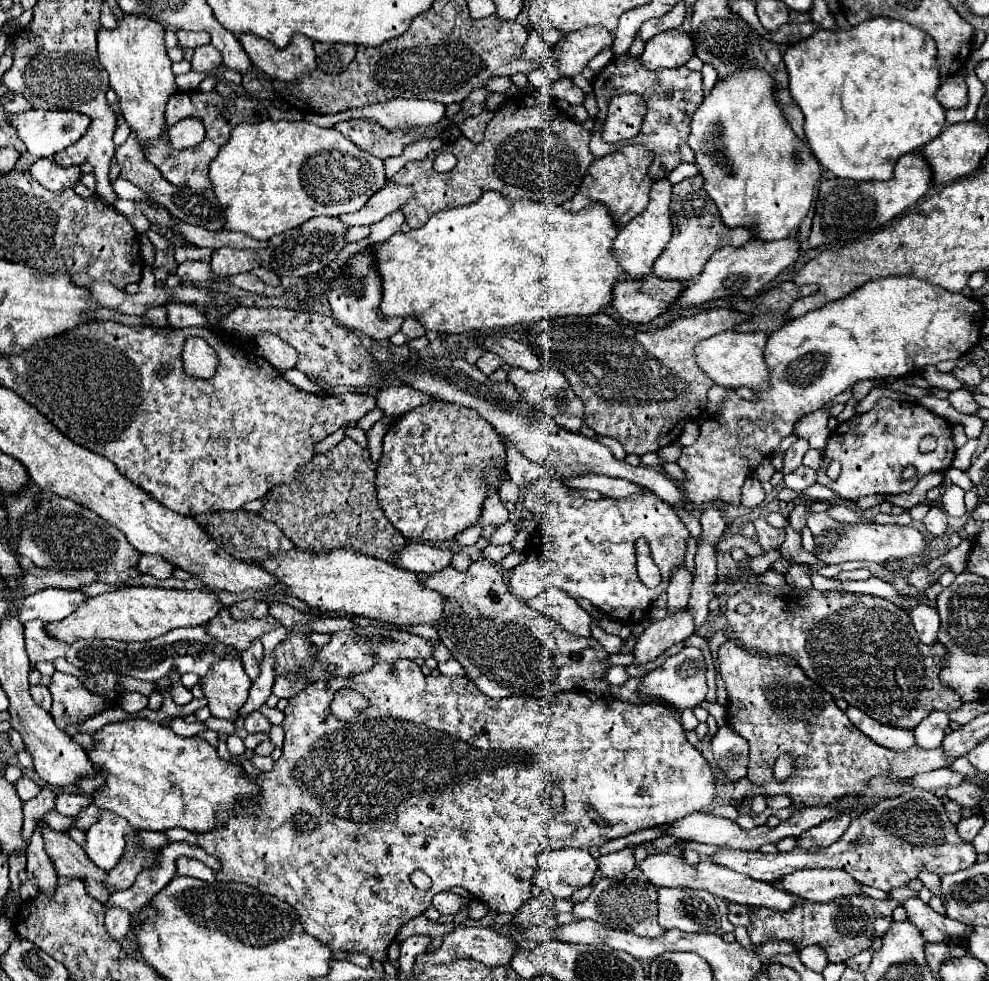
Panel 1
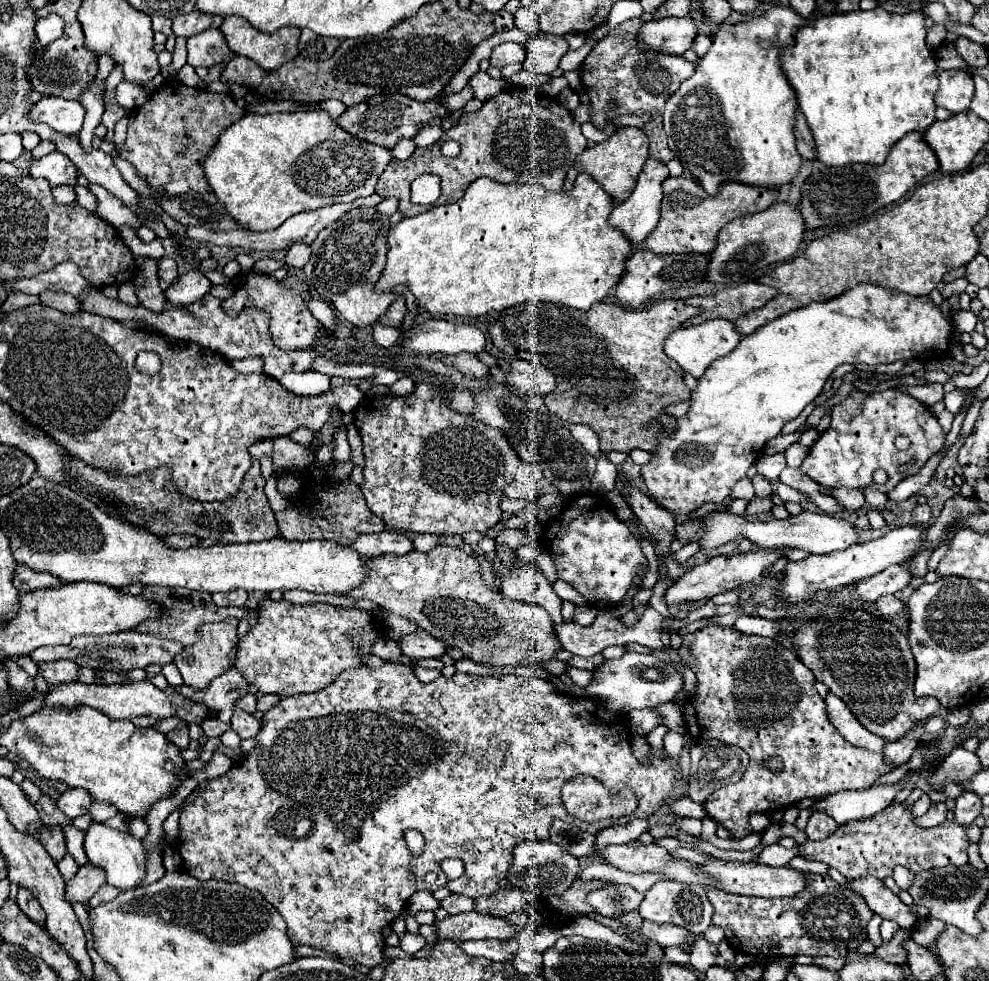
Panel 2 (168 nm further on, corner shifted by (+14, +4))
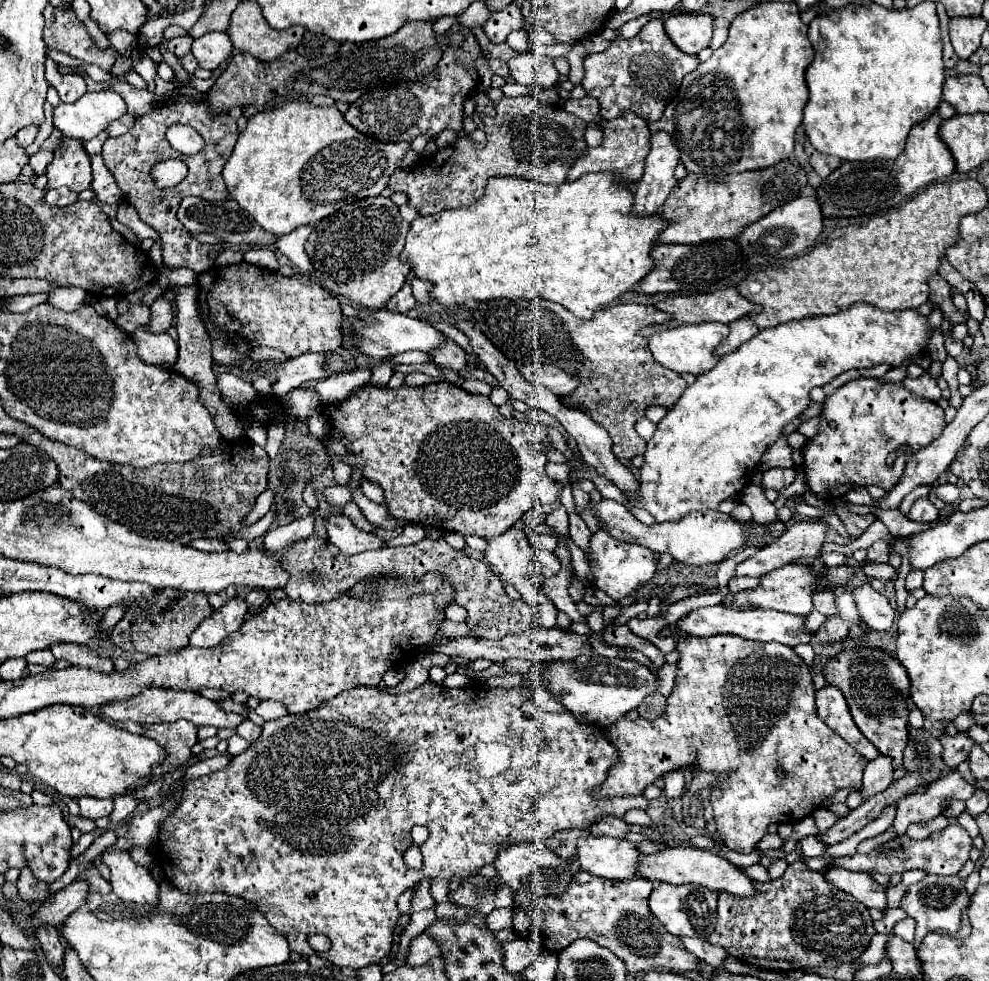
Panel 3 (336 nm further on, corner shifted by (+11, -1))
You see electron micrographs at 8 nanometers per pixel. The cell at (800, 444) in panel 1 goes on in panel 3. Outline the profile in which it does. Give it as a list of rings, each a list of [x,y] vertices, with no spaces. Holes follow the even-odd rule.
[[[771,467],[771,469],[767,469],[767,471],[763,473],[761,483],[763,483],[765,489],[775,489],[775,491],[779,491],[779,489],[783,489],[785,485],[793,483],[793,479],[795,479],[795,469]]]

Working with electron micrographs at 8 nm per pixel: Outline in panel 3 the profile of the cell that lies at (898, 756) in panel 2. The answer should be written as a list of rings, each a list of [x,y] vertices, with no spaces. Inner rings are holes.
[[[887,755],[869,761],[863,773],[863,797],[869,799],[871,795],[885,791],[889,783],[893,783],[893,771],[893,759]]]

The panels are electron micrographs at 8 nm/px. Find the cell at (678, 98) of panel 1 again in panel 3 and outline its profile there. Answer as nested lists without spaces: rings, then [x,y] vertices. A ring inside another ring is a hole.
[[[651,19],[635,37],[617,37],[603,53],[585,57],[585,77],[581,81],[589,97],[595,97],[601,105],[605,119],[617,119],[631,111],[643,119],[661,119],[667,103],[675,97],[679,83],[691,71],[695,71],[699,59],[695,55],[681,53],[663,29],[663,21]]]

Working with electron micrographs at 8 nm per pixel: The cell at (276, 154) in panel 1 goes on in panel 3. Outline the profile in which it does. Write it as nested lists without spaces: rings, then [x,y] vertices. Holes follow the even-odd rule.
[[[289,101],[281,107],[259,111],[249,121],[245,131],[239,133],[235,149],[223,167],[223,179],[229,197],[239,203],[265,231],[285,235],[299,225],[319,223],[347,203],[365,197],[377,197],[399,167],[409,143],[383,143],[361,135],[353,129],[337,107],[313,107],[303,101]]]

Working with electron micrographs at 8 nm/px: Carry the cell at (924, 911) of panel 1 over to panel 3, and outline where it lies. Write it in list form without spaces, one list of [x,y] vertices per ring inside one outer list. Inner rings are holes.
[[[831,867],[825,879],[831,881],[835,887],[843,889],[845,893],[853,895],[865,907],[875,907],[883,913],[887,911],[887,889],[881,887],[869,873],[853,873],[847,869]]]

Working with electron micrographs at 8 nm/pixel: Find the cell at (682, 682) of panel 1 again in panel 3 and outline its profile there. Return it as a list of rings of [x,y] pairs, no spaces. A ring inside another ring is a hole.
[[[601,655],[579,657],[569,663],[549,663],[547,669],[533,667],[531,673],[525,673],[523,685],[527,687],[545,687],[543,681],[549,681],[547,689],[577,717],[587,723],[599,721],[601,725],[611,725],[629,711],[637,709],[645,697],[657,691],[659,681],[645,665],[633,659],[609,659]]]

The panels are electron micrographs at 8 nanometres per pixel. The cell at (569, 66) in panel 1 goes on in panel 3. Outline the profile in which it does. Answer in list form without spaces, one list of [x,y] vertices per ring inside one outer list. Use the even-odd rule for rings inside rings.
[[[533,51],[515,55],[507,63],[513,79],[527,87],[547,89],[547,87],[553,87],[559,79],[559,71],[555,69],[553,59],[545,55],[537,55]]]

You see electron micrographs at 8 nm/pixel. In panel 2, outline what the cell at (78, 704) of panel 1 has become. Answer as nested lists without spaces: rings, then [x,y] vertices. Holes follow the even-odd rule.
[[[142,680],[142,682],[126,682],[126,684],[80,684],[80,682],[68,682],[68,684],[58,684],[46,694],[46,706],[60,706],[60,708],[78,708],[78,706],[90,706],[112,720],[132,720],[136,716],[152,716],[152,718],[180,718],[188,724],[196,722],[202,724],[208,716],[210,710],[200,704],[192,702],[190,698],[182,696],[176,692],[176,688],[168,686],[164,690],[156,688],[152,682]]]

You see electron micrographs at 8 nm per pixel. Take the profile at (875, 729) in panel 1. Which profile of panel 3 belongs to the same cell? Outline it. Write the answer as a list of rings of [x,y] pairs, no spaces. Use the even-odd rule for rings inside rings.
[[[825,685],[821,691],[817,691],[817,713],[819,717],[835,731],[839,733],[853,749],[857,749],[863,757],[875,759],[879,755],[877,747],[871,747],[863,735],[859,735],[859,729],[855,727],[855,721],[851,719],[849,707],[845,703],[845,697],[837,687]]]

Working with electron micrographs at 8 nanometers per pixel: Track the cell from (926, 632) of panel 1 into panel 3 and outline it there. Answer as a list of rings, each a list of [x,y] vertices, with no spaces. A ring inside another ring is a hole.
[[[869,583],[857,587],[853,591],[853,595],[855,595],[855,603],[859,607],[859,613],[865,621],[865,625],[869,625],[875,631],[889,631],[891,629],[895,611],[889,605],[889,599],[885,595],[875,591]]]

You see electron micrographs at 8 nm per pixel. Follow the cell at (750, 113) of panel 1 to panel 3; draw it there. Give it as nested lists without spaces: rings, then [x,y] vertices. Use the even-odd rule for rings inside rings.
[[[759,3],[737,15],[729,27],[727,41],[713,51],[709,61],[689,73],[671,105],[667,105],[657,129],[667,131],[679,147],[679,159],[689,173],[719,177],[743,171],[773,167],[793,155],[795,133],[803,121],[803,109],[809,99],[805,87],[805,69],[813,61],[813,47],[807,39],[807,25],[799,17],[797,5]]]

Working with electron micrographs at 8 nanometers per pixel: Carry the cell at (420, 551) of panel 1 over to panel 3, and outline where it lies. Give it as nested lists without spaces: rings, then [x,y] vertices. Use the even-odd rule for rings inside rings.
[[[329,515],[325,519],[327,535],[333,545],[337,545],[345,555],[355,555],[371,549],[385,547],[385,541],[375,533],[359,531],[345,515]]]

